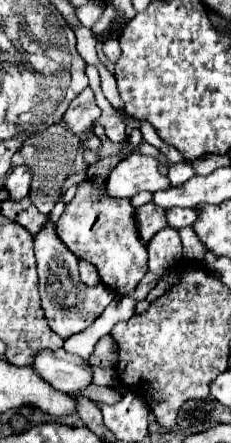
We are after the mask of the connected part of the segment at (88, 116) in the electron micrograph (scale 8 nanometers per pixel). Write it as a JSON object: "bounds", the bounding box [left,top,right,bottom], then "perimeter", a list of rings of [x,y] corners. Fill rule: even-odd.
{"bounds":[62,87,100,143],"perimeter":[[[88,87],[82,95],[78,95],[70,107],[66,109],[64,117],[62,117],[62,123],[66,125],[66,129],[70,133],[74,133],[78,137],[80,143],[84,143],[84,135],[88,133],[88,129],[92,127],[94,121],[98,121],[100,117],[100,109],[94,101],[94,95],[92,95],[92,89]]]}

